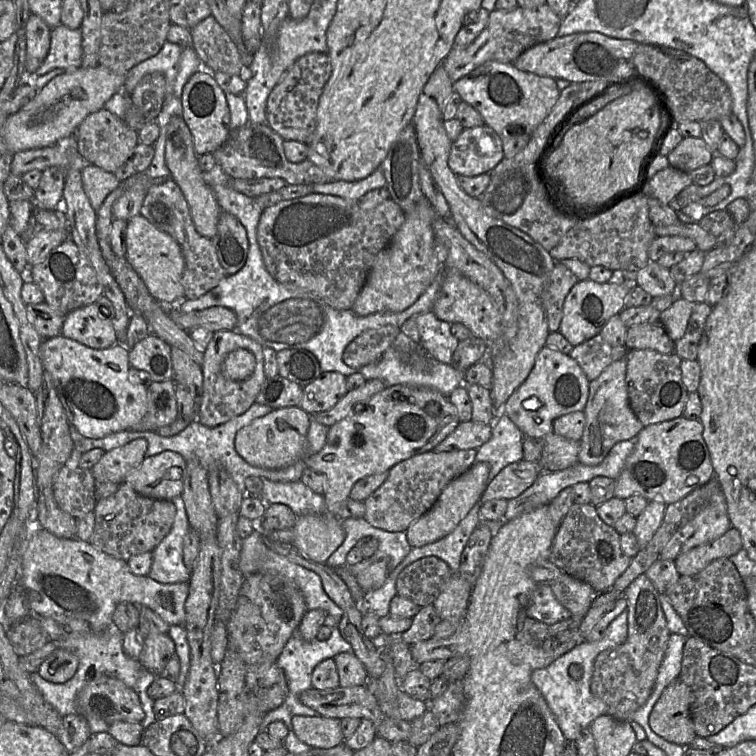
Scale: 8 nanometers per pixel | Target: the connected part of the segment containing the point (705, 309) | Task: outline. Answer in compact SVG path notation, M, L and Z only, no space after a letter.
M706 302L697 303L690 315L686 332L675 342L675 351L682 360L696 360L707 317L713 306Z

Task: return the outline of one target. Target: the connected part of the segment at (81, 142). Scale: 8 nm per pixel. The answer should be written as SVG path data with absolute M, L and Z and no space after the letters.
M104 108L87 116L77 128L74 137L77 149L84 159L111 173L122 166L139 144L138 131L129 127L124 119Z

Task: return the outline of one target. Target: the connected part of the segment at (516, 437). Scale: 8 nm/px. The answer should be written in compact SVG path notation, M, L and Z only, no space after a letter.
M498 414L491 438L476 449L476 462L489 465L488 483L507 465L523 459L523 433L506 414Z

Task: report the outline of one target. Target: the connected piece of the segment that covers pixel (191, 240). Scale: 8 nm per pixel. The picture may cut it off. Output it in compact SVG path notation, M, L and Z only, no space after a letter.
M170 177L148 188L139 215L146 218L158 230L171 235L180 245L185 260L181 280L185 299L195 300L201 297L229 276L218 260L211 239L201 236L196 231L187 200L179 186Z

